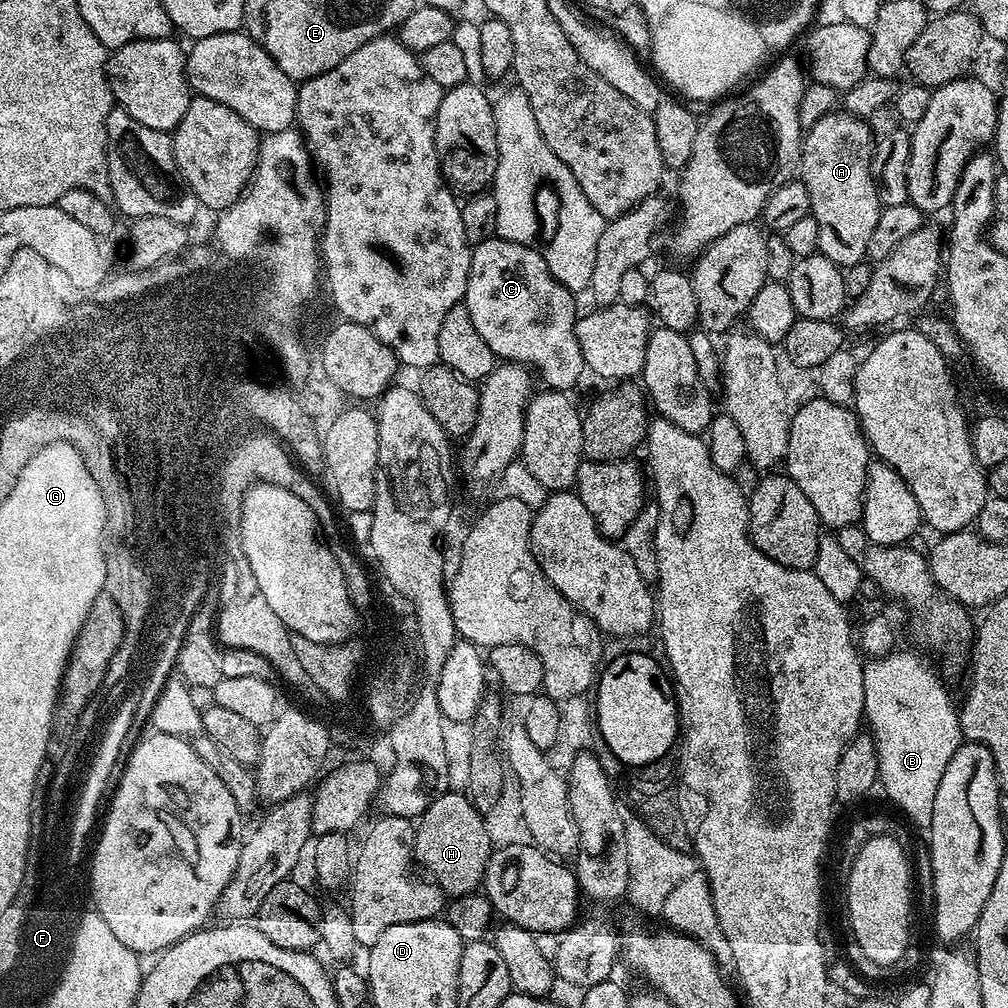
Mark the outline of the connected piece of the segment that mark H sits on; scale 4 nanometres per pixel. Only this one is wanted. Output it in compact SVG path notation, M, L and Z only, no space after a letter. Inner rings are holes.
M463 791L442 793L418 818L416 841L412 847L415 863L428 871L427 879L440 887L445 897L465 896L477 891L484 883L484 871L493 851L484 817Z

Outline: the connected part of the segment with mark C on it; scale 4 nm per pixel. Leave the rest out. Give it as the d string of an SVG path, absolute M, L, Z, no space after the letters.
M493 238L475 245L472 250L472 261L470 262L470 274L466 282L466 290L464 291L463 304L468 307L470 319L474 321L474 327L477 328L478 334L482 334L482 339L486 341L486 346L490 346L490 350L501 361L511 362L513 364L525 365L529 369L540 371L540 376L545 380L549 389L555 390L559 384L568 384L572 389L579 385L580 375L585 375L584 359L580 353L578 346L578 338L576 337L576 321L578 319L578 311L576 312L577 297L566 286L562 286L555 278L554 274L550 274L550 270L546 266L546 262L542 258L542 254L538 254L536 248L530 246L522 246L518 242L510 242Z

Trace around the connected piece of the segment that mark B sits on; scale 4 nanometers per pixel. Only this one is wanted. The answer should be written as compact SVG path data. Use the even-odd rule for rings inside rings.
M893 650L875 662L864 664L862 694L864 695L864 720L872 729L870 735L876 744L879 787L904 811L904 816L920 830L927 830L934 818L934 794L938 794L938 782L950 763L950 758L960 748L960 713L957 705L952 705L952 696L940 676L919 656L921 653Z

